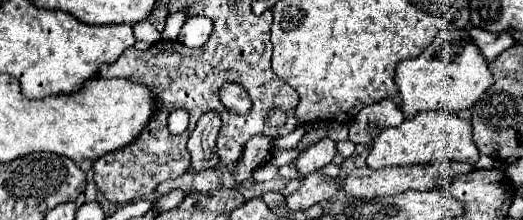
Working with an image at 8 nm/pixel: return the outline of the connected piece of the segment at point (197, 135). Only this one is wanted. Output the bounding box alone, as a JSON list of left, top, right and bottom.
[189,112,221,172]

